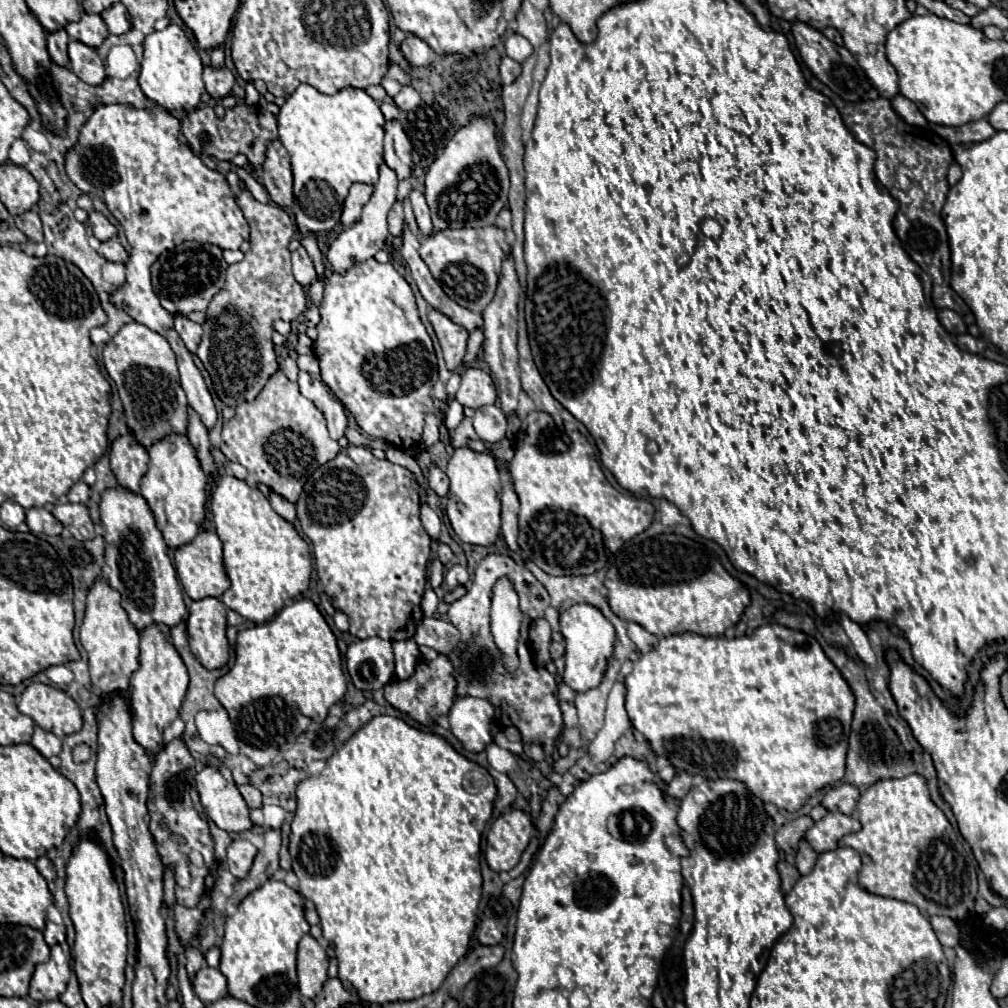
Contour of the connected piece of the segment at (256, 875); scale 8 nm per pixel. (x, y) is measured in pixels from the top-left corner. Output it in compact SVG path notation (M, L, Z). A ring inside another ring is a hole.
M268 829L264 833L264 839L266 839L266 845L264 845L264 849L258 851L248 877L236 881L234 889L236 889L238 901L242 901L250 891L258 889L264 881L268 881L274 875L274 871L278 869L280 847L282 847L282 831L280 829Z

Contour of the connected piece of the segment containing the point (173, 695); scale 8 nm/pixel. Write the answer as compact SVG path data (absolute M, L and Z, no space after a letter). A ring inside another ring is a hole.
M152 625L140 633L140 669L130 679L130 711L132 711L132 735L150 757L156 757L164 749L164 731L178 717L182 699L188 689L186 667L166 639L162 627Z

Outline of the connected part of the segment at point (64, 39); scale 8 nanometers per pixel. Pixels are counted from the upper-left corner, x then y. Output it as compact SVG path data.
M64 29L56 33L48 33L48 53L52 61L60 67L70 67L68 65L68 43L70 43L70 37Z

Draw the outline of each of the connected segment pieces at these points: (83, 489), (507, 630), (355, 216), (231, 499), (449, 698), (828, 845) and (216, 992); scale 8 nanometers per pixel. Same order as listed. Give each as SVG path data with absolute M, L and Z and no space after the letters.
M78 481L70 491L68 491L68 501L72 503L86 503L90 499L90 487L84 481Z
M498 579L492 595L492 637L500 653L504 655L504 667L514 671L518 667L518 635L522 623L522 611L518 607L518 595L508 579Z
M354 183L350 187L350 193L344 201L344 207L342 207L342 217L340 217L340 223L344 227L352 227L358 219L360 219L360 213L362 213L362 207L368 203L370 195L372 195L372 187L370 185L364 185L364 183Z
M224 475L218 479L218 485L212 495L210 511L216 525L216 533L224 545L224 565L232 583L232 587L220 597L220 601L248 621L254 623L270 621L286 605L288 599L294 599L296 595L308 589L310 573L312 573L312 557L310 557L308 543L298 535L292 523L282 519L270 507L268 499L256 487L246 485L246 481L240 481L234 475Z
M438 655L434 661L422 661L410 679L388 683L384 687L384 697L392 707L408 713L412 719L416 719L424 725L430 725L438 715L448 713L456 699L454 667L446 655Z
M838 811L836 813L828 813L824 819L816 821L814 827L810 827L806 831L806 841L818 851L818 853L824 853L824 851L832 851L838 847L838 841L844 837L844 835L850 835L850 833L856 833L860 831L860 821L852 815L840 815Z
M204 967L196 975L194 993L204 1003L214 1003L214 1001L224 999L228 995L228 983L224 983L224 975L220 975L220 969Z

